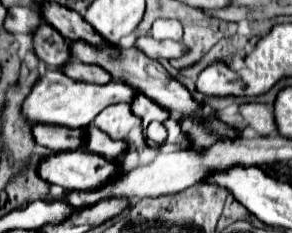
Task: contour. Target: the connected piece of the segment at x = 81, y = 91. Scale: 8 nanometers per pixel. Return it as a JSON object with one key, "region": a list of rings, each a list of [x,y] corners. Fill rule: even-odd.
{"region":[[[48,69],[44,75],[38,77],[30,95],[24,99],[22,115],[30,125],[42,123],[42,125],[62,125],[62,127],[78,129],[78,127],[90,125],[94,117],[108,105],[120,103],[120,101],[130,103],[132,97],[134,97],[134,89],[122,81],[112,81],[108,85],[92,85],[92,83],[74,81],[58,69],[54,71]]]}

